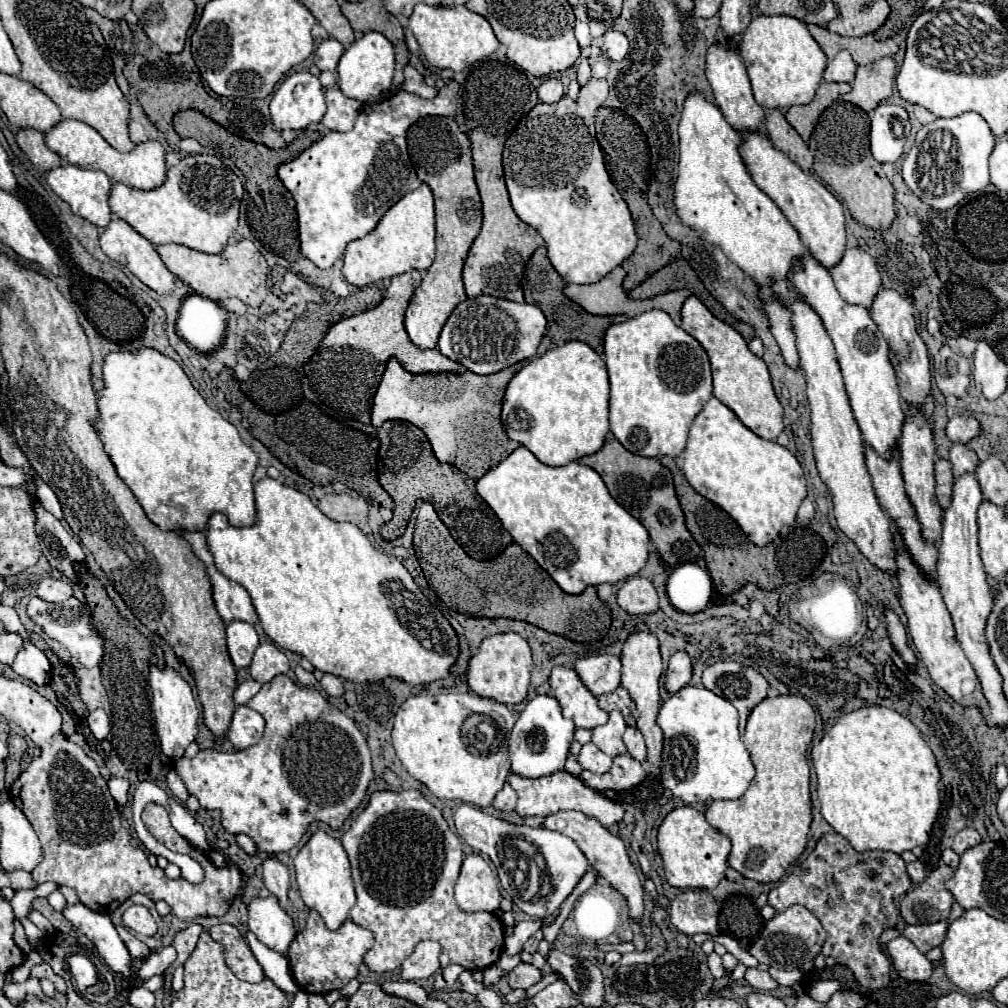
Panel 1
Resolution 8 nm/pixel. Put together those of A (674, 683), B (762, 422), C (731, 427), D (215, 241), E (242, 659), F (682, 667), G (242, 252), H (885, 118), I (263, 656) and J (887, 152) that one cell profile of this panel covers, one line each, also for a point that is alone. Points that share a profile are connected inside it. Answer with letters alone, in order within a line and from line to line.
A F
B
C
D
E
G
H J
I

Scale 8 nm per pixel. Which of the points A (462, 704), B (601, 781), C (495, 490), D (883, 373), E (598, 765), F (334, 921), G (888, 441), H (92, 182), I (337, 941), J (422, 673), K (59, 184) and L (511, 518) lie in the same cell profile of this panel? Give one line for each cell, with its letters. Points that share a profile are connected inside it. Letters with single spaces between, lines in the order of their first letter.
A
B
C L
D G
E
F
H K
I
J

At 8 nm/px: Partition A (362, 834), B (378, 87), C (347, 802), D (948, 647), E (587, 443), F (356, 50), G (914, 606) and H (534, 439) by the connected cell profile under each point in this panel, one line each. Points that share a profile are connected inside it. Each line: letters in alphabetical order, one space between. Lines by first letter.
A
B F
C
D G
E H

